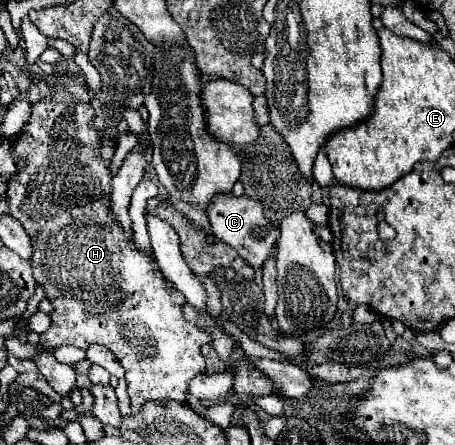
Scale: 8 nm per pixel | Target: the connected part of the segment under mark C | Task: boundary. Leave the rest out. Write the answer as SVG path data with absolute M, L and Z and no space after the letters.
M220 194L210 202L206 208L212 234L216 240L232 246L240 256L258 256L258 264L262 266L266 258L272 254L272 246L278 238L276 228L270 224L270 220L262 212L262 204L258 200L250 200L246 196L234 196L234 194Z

